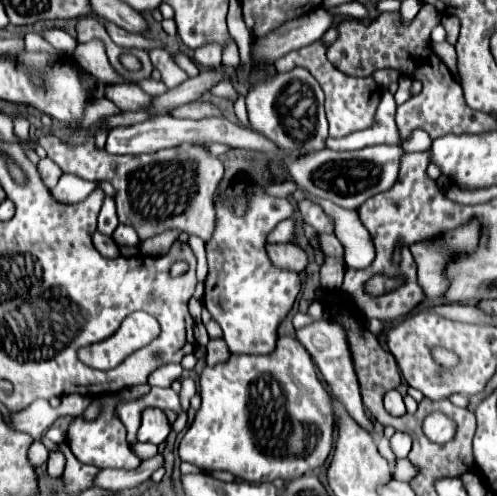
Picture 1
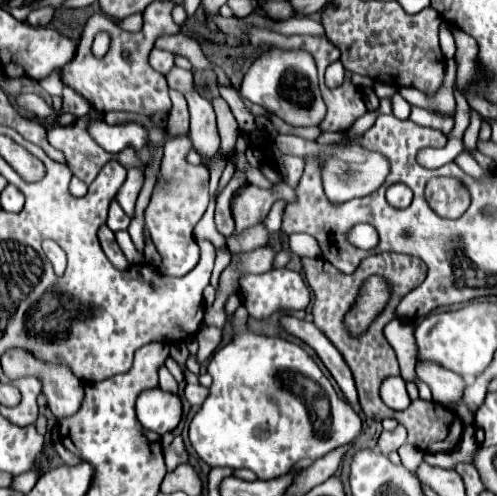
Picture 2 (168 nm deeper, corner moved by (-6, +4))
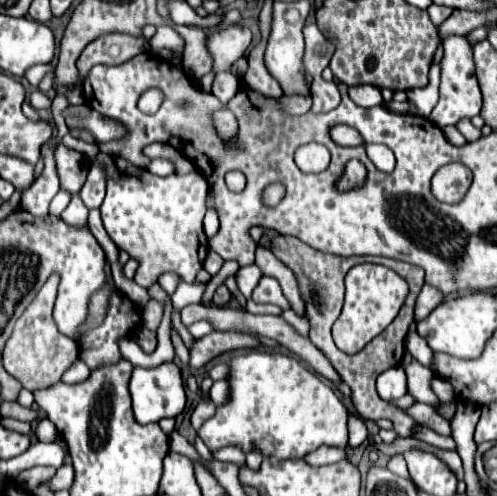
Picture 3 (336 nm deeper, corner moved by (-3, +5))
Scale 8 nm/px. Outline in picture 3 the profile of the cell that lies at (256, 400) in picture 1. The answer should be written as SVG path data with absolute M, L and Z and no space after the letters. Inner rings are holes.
M252 349L244 355L232 357L228 361L228 401L216 407L216 413L204 421L198 429L198 437L206 443L210 451L222 447L240 447L244 453L258 451L264 459L302 459L310 451L316 451L322 445L328 447L346 447L348 443L348 409L338 399L334 389L318 377L314 371L302 365L302 361L288 357L278 351L260 351Z

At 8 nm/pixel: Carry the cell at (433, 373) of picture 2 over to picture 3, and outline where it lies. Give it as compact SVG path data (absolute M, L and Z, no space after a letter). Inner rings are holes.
M412 333L408 339L406 339L406 349L412 353L412 357L424 365L426 369L434 371L434 351L426 345L426 341L422 337L418 337L416 333Z

